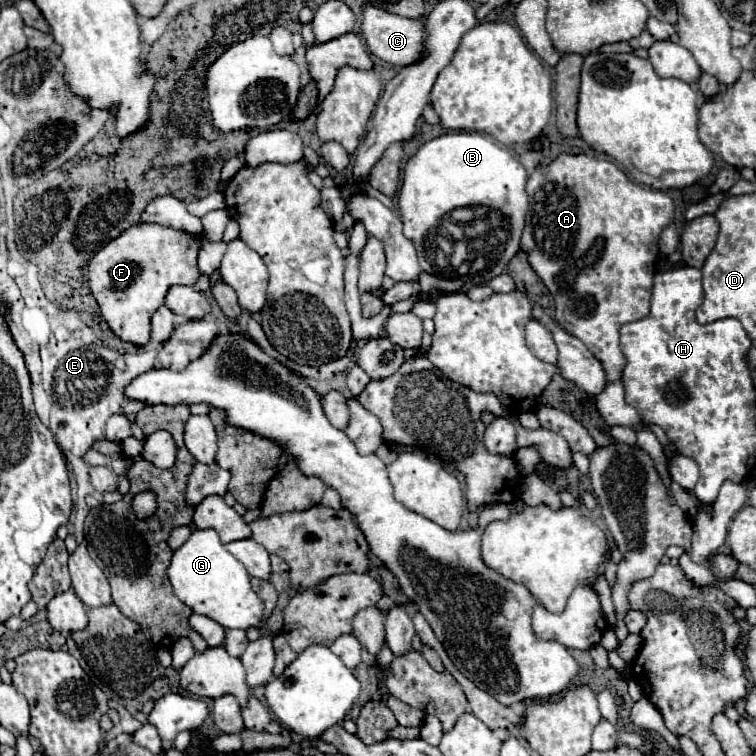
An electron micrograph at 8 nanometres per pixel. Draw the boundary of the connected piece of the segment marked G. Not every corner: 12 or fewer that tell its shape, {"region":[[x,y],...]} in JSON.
{"region":[[213,529],[167,569],[175,595],[225,629],[263,627],[249,573]]}

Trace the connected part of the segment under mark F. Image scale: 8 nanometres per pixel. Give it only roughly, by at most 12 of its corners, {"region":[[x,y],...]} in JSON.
{"region":[[137,223],[89,261],[109,329],[147,345],[199,237]]}

